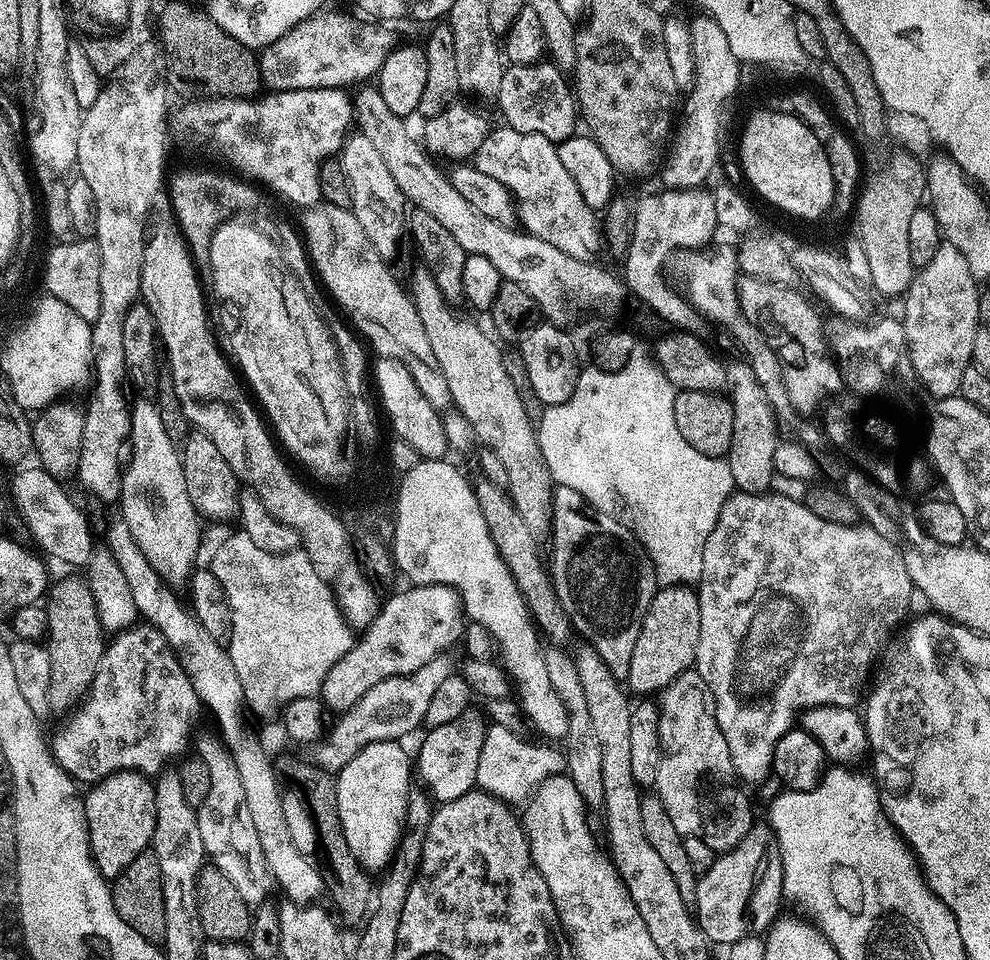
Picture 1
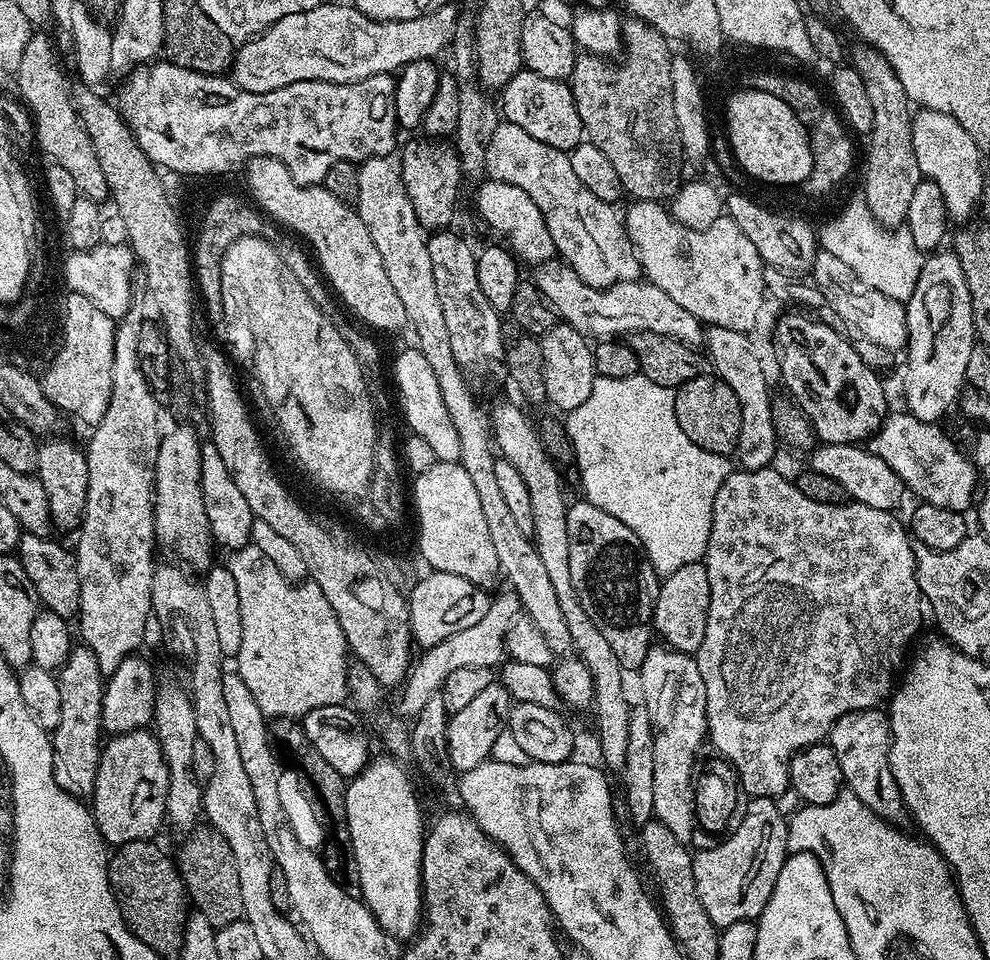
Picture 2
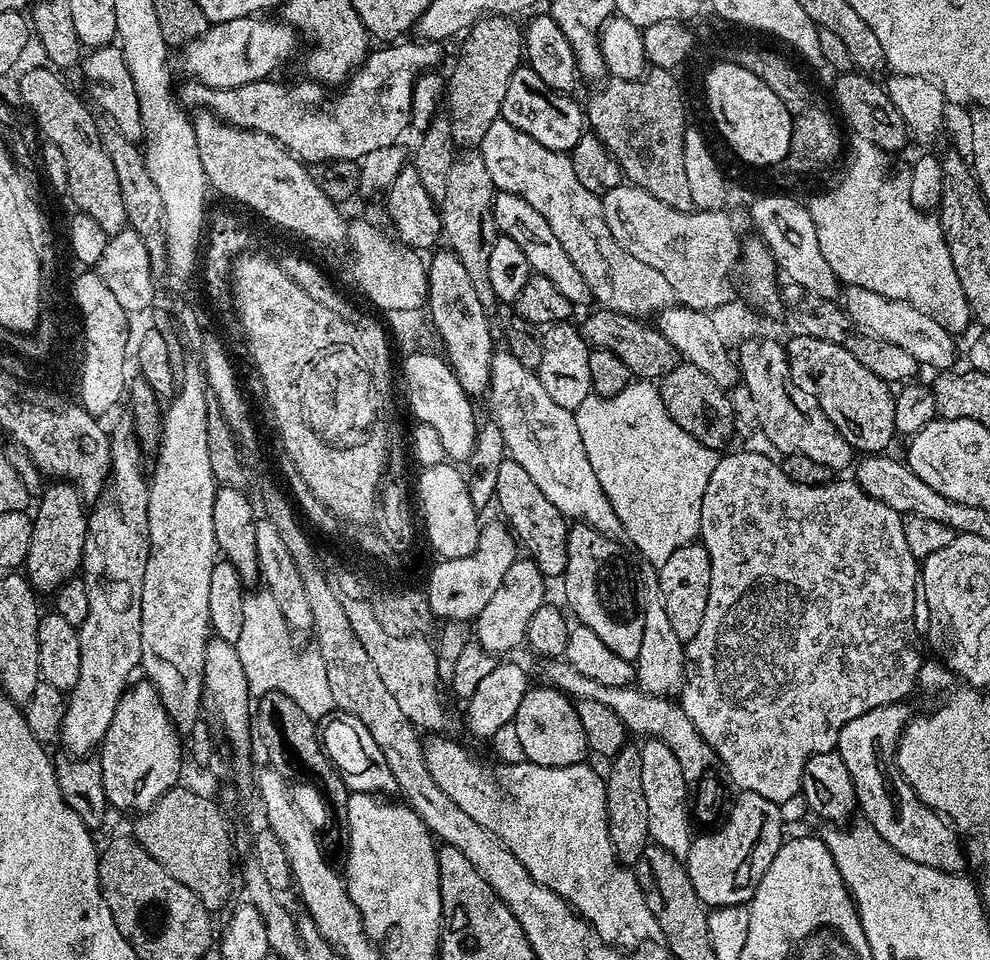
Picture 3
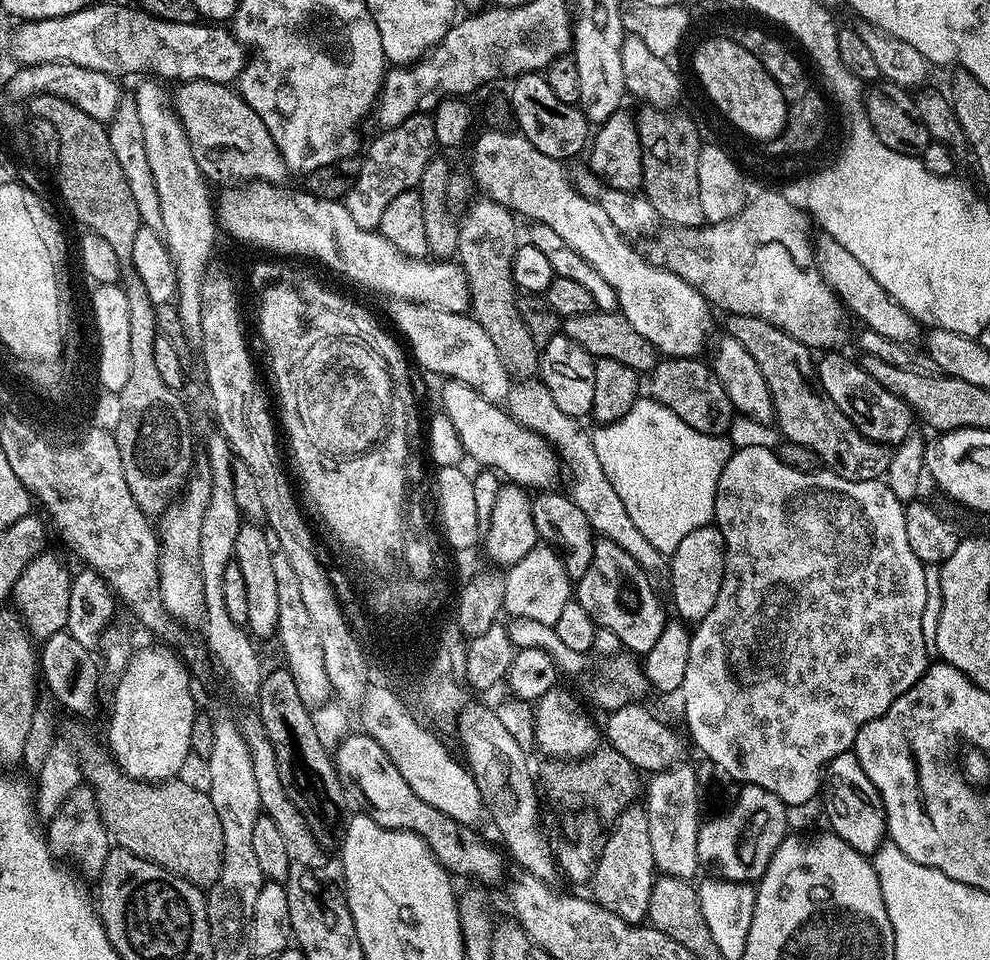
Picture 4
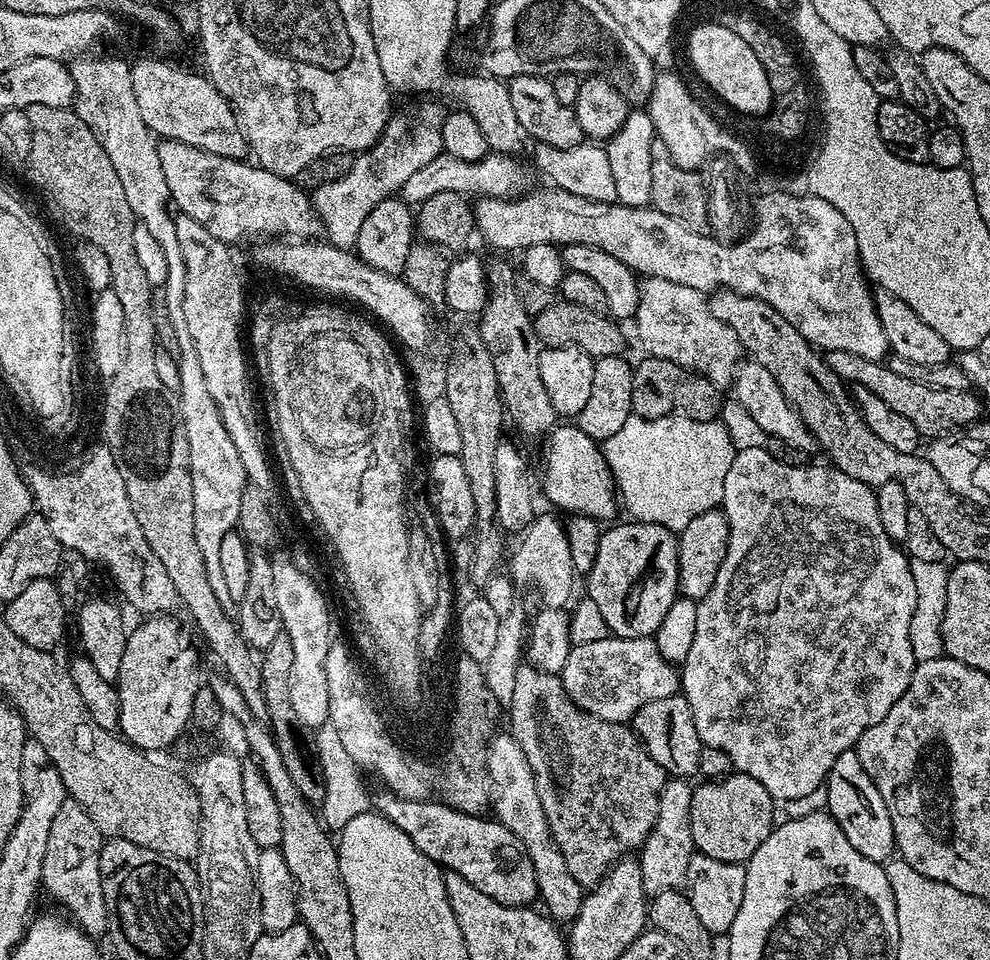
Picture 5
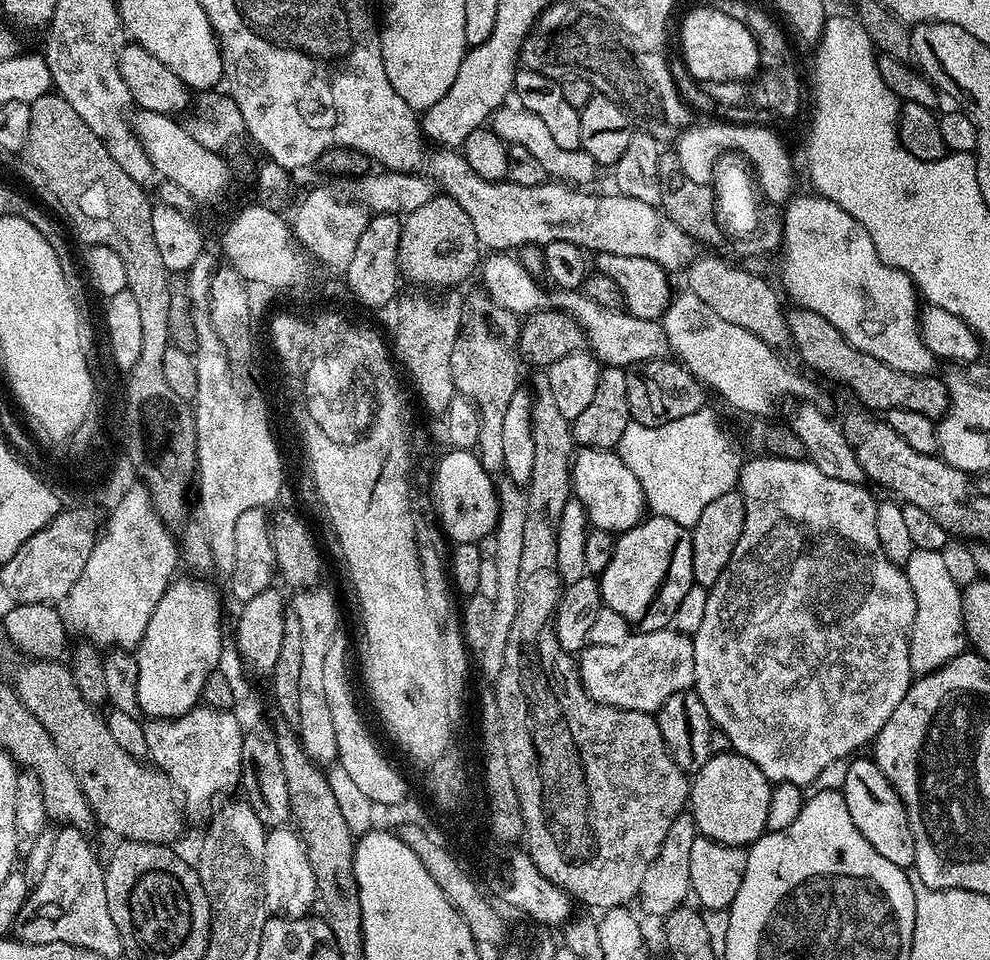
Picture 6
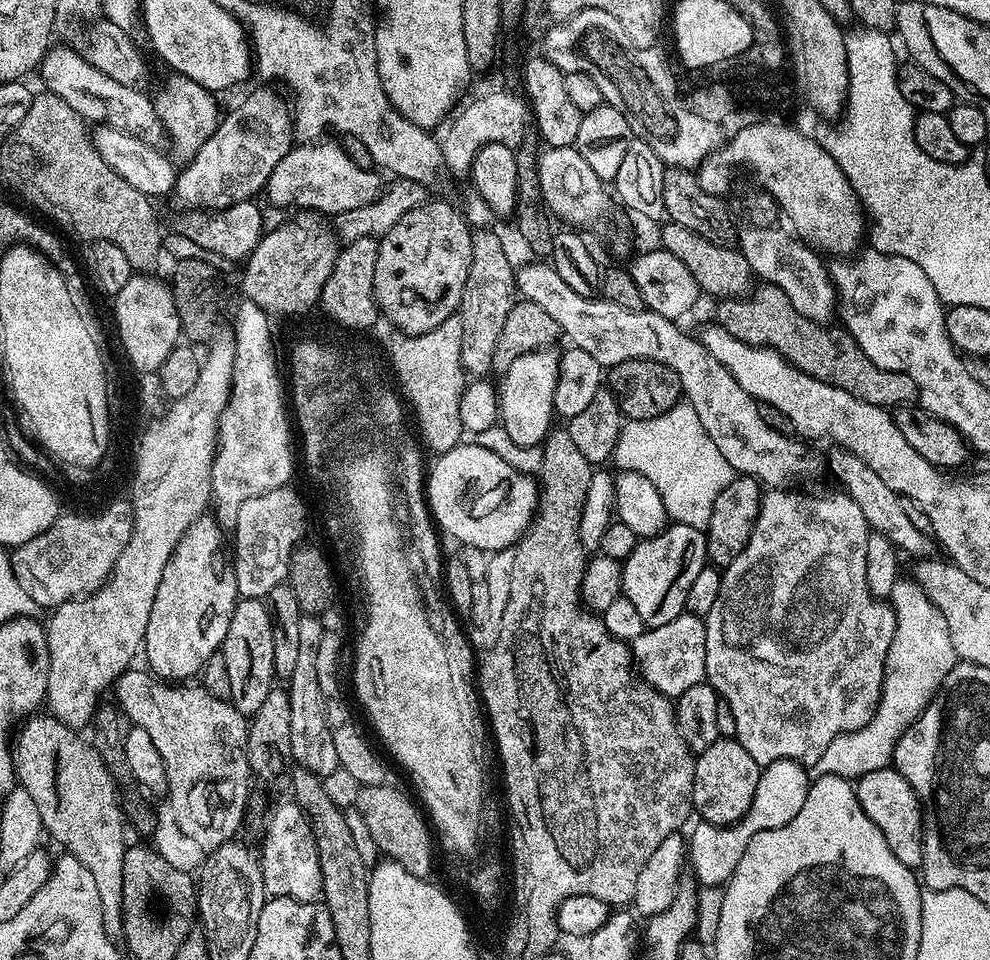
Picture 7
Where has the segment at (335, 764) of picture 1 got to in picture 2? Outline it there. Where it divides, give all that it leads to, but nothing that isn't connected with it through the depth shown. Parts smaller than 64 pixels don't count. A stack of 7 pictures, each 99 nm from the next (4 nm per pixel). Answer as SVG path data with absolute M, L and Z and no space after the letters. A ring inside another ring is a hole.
M514 594L500 596L491 601L482 614L481 620L474 626L462 630L458 634L450 634L442 642L438 642L433 648L427 649L423 653L424 657L417 659L413 663L400 692L400 708L405 712L403 715L408 718L414 718L430 702L430 698L436 692L441 691L446 678L459 668L486 668L495 669L506 660L505 636L507 628L518 616L521 611L520 600Z

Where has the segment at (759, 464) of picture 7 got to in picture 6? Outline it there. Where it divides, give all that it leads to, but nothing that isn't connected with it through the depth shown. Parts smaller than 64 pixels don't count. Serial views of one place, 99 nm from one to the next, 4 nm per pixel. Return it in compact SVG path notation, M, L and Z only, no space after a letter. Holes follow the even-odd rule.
M492 252L488 256L481 263L480 274L482 272L485 293L496 305L517 316L551 307L570 314L582 326L592 354L605 367L629 368L642 361L665 359L669 355L668 339L659 321L634 318L621 309L600 306L579 289L555 289L548 294L511 253Z

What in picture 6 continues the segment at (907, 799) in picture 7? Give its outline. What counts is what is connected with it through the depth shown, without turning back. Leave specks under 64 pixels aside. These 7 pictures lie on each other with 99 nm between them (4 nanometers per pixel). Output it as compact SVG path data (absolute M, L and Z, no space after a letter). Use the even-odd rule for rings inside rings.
M853 759L846 770L846 780L843 786L846 810L850 810L850 818L854 818L854 826L882 858L894 862L894 866L908 870L916 863L914 858L914 834L910 830L908 815L900 796L892 788L892 783L882 774L875 760Z

